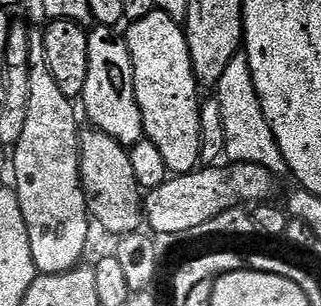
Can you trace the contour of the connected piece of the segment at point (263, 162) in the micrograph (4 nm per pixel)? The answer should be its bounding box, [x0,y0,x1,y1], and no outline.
[215,52,289,176]

